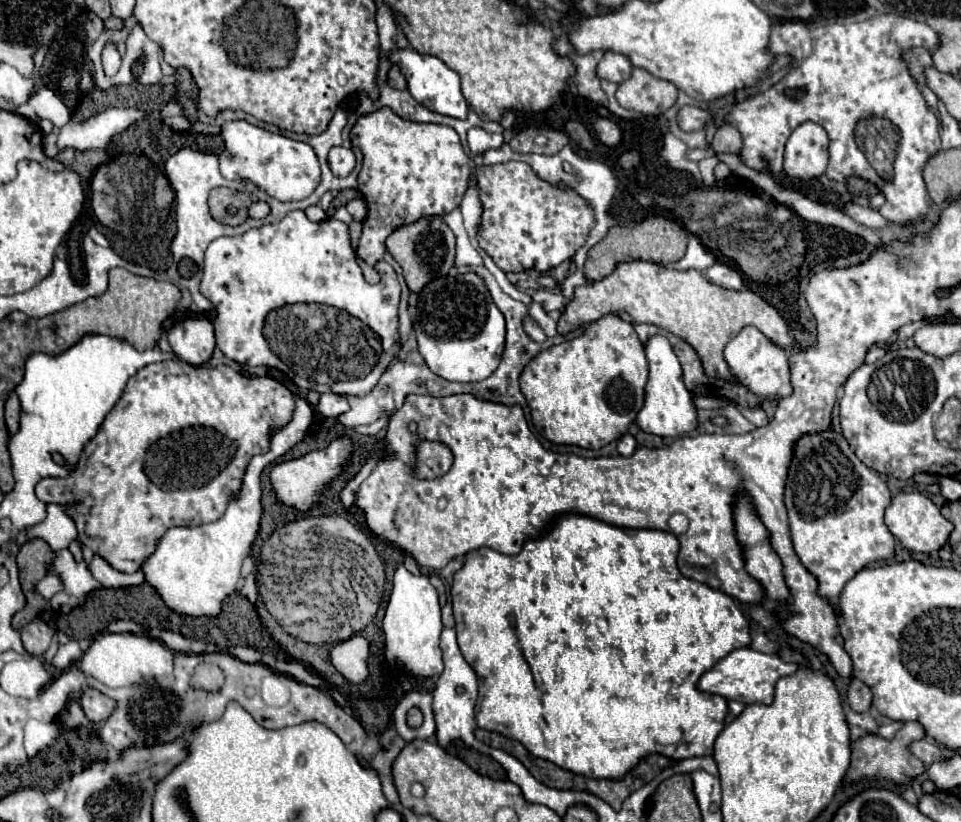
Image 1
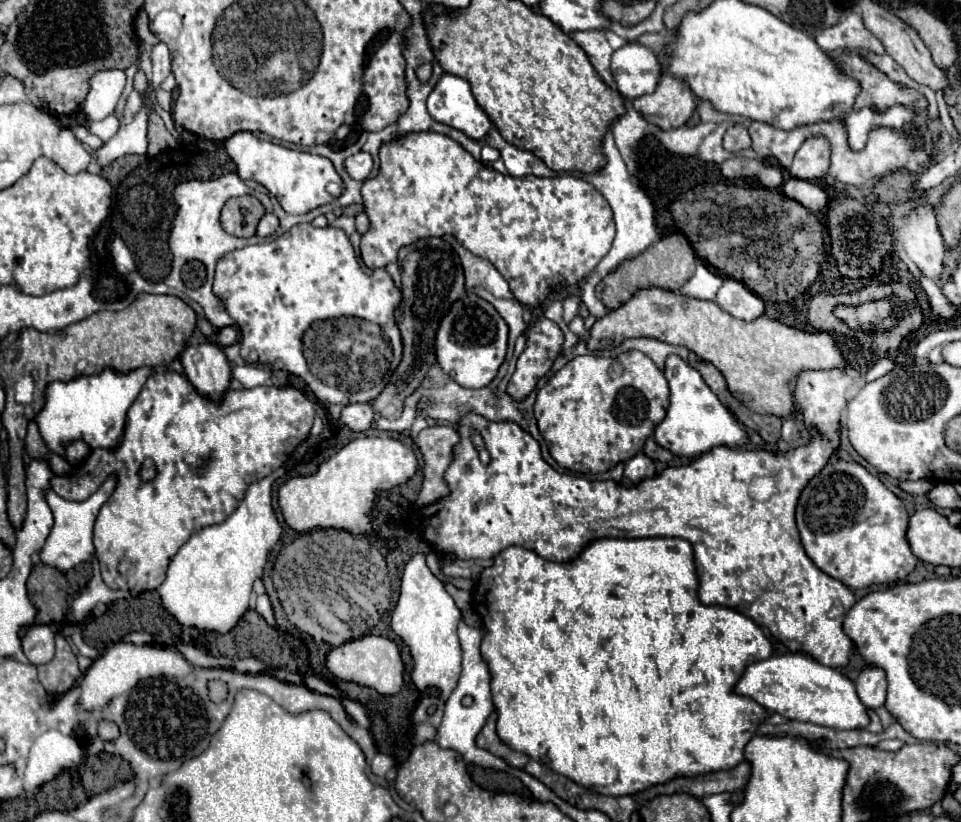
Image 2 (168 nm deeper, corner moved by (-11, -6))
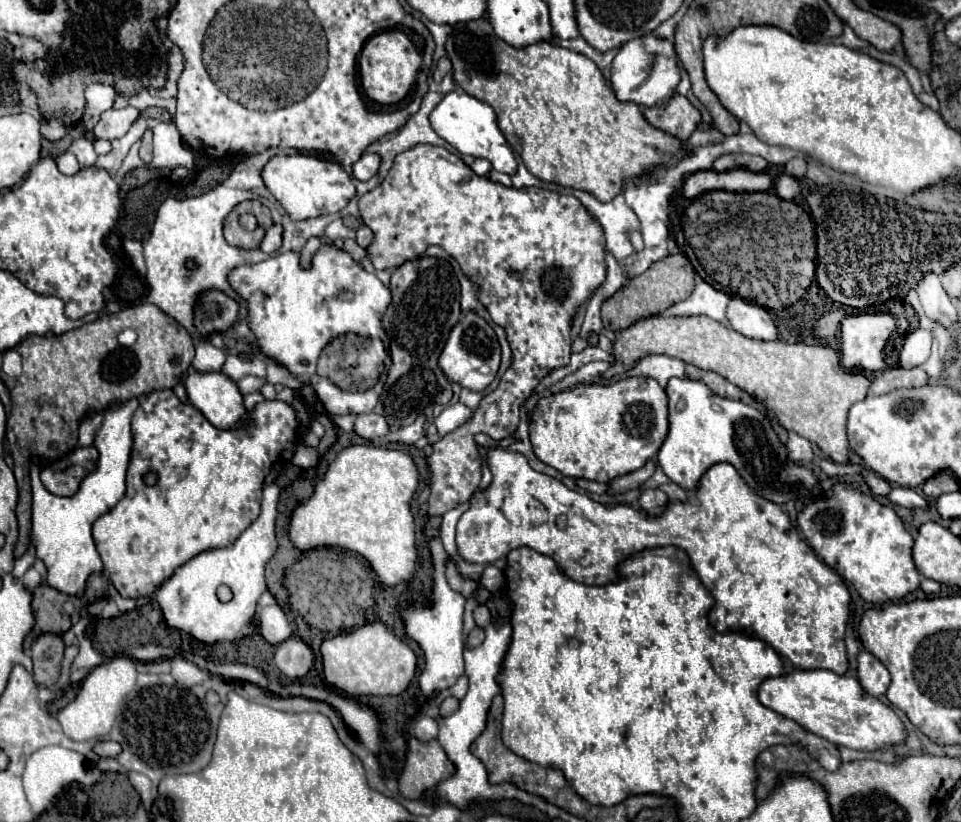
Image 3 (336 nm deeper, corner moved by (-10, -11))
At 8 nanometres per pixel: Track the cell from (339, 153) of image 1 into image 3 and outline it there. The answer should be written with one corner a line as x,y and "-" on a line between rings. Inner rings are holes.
363,155
353,163
353,177
359,181
369,181
379,169
379,155

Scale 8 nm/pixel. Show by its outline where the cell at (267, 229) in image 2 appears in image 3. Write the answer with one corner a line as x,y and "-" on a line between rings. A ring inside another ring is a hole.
271,225
271,227
267,229
263,241
261,241
261,251
265,251
265,253
277,251
277,249
281,247
281,233
283,233
281,225

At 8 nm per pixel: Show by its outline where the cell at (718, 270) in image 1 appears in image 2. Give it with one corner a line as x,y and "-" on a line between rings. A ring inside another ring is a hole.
724,278
724,284
716,296
716,304
734,318
746,322
764,316
764,300
734,278

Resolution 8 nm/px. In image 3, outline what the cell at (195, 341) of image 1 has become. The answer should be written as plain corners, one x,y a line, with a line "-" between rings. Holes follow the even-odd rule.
191,371
185,377
185,389
189,403
197,407
209,423
219,429
231,429
245,417
243,395
235,381
221,371
201,373

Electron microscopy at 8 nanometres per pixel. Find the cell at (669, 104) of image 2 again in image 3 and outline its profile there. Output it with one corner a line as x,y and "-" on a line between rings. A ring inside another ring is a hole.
673,95
663,109
643,109
643,117
663,133
669,133
681,141
689,139
701,121
701,113
683,95

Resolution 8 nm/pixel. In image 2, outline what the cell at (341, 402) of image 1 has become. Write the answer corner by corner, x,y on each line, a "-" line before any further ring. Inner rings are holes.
348,404
342,410
342,424
350,430
366,432
374,422
374,408
370,404

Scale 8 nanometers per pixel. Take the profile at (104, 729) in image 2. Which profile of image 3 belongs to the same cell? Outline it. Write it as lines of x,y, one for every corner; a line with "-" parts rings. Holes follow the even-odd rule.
97,741
93,751
101,757
117,757
121,753
121,745
117,741

